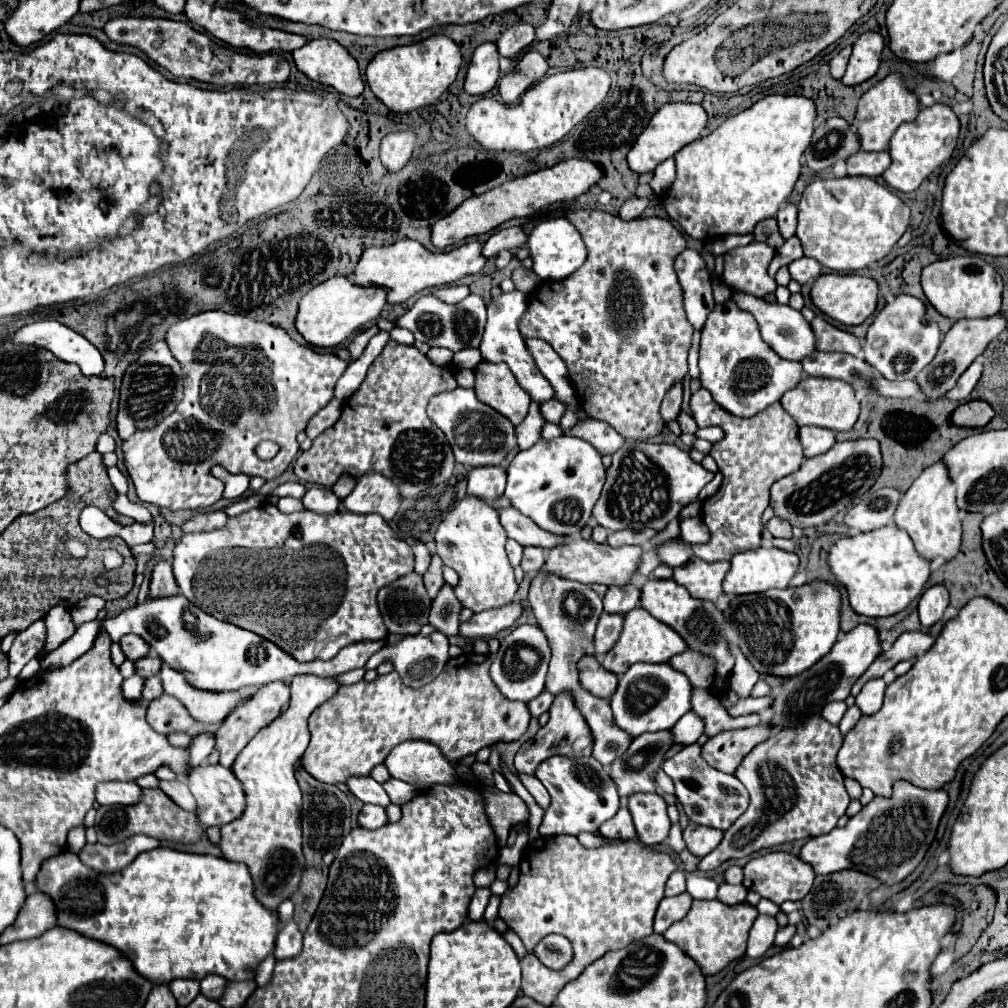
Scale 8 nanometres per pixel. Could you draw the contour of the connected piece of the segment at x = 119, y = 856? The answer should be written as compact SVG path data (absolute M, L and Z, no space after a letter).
M133 835L121 843L113 845L101 845L101 843L87 843L81 849L79 859L93 867L99 873L117 873L123 867L127 867L139 853L159 847L161 841L149 837L149 835Z

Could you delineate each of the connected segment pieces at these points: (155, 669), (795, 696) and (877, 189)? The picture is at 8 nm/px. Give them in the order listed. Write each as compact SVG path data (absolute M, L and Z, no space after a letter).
M159 657L137 659L135 661L135 669L137 669L137 675L141 675L143 679L151 677L151 675L159 675L159 671L161 671L161 659Z
M857 625L853 631L845 633L825 655L825 659L817 661L809 671L803 671L801 675L789 679L779 687L779 691L773 697L771 709L773 717L767 721L771 729L787 729L787 727L797 727L803 725L809 717L819 715L821 709L831 703L831 701L845 701L849 697L849 691L853 683L859 679L863 671L881 655L881 643L879 643L879 633L871 625Z
M843 177L843 179L819 179L813 181L797 205L797 239L803 245L805 257L817 259L831 271L857 271L883 259L893 245L901 239L909 225L909 207L887 187L869 177Z

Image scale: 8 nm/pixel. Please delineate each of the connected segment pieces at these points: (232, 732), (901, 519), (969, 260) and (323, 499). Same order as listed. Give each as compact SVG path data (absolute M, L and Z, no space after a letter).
M281 681L277 683L269 683L259 687L257 695L251 701L245 701L235 713L231 713L225 723L219 727L217 731L217 751L221 753L219 763L223 767L231 767L235 757L241 753L241 749L251 741L251 737L255 737L263 727L267 727L273 719L277 719L283 711L283 707L289 703L289 687Z
M943 461L935 463L933 467L927 467L919 475L919 479L907 489L907 493L903 493L893 519L899 529L905 529L909 533L909 537L915 543L915 551L923 559L933 561L937 557L943 557L945 561L949 561L959 553L961 519L959 519L959 509L955 503L953 483L949 483Z
M977 255L943 259L927 265L921 273L921 285L927 301L949 319L985 319L1001 309L1003 281L997 271Z
M309 487L301 497L301 503L305 505L305 509L315 513L335 513L341 501L337 499L337 495L333 495L331 489Z

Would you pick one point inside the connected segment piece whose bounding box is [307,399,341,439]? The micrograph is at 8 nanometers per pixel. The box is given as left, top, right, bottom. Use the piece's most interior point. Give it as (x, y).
(327, 417)

